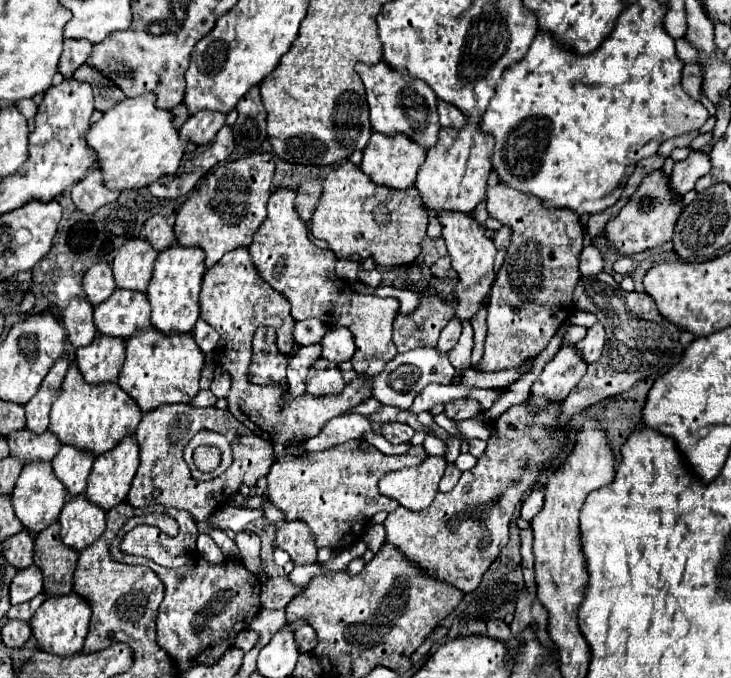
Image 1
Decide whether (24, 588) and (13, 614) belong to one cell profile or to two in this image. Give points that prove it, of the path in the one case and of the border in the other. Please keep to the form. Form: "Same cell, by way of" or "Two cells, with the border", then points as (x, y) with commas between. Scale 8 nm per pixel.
Two cells, with the border (12, 605), (16, 606), (19, 604), (24, 604), (26, 601), (35, 598), (37, 594), (42, 593)

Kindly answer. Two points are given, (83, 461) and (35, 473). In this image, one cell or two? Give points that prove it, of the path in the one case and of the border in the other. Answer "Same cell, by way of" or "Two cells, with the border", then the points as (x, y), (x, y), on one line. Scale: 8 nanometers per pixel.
Two cells, with the border (51, 462), (53, 472), (55, 473), (57, 480), (60, 480), (63, 483), (64, 489), (67, 490), (69, 498)

